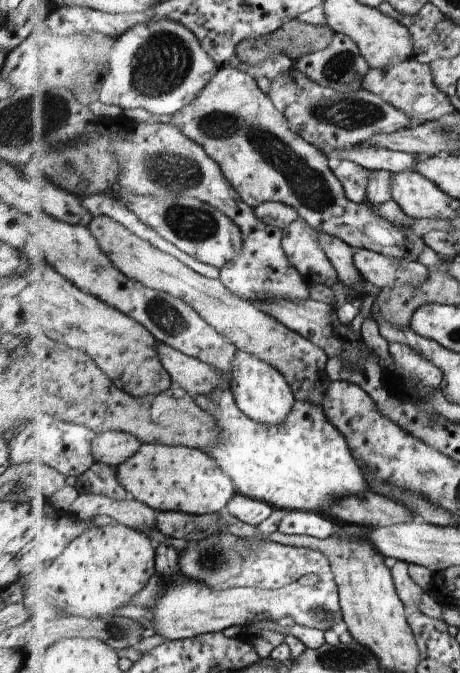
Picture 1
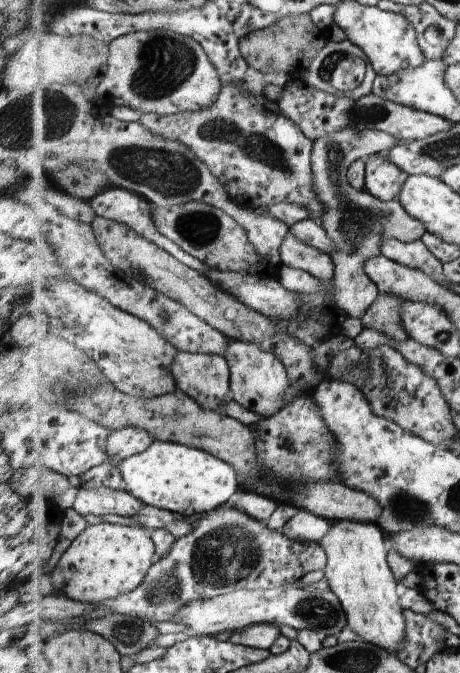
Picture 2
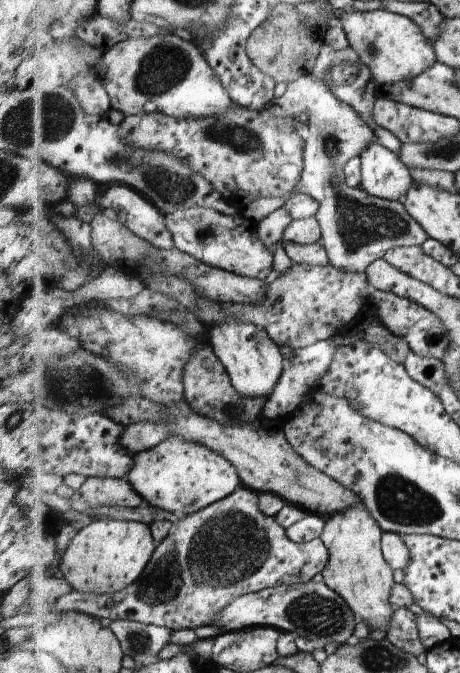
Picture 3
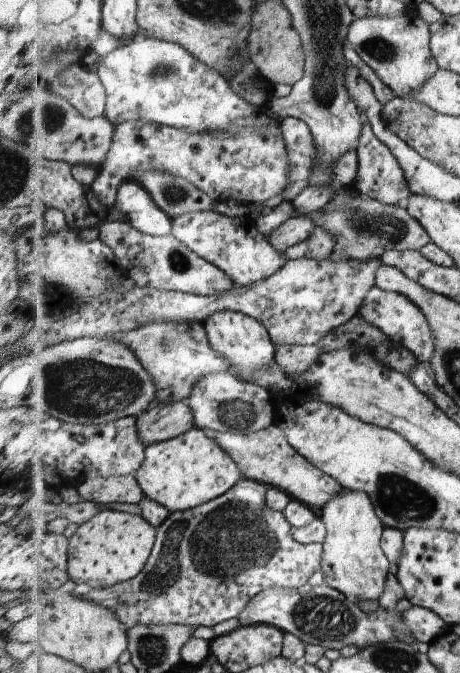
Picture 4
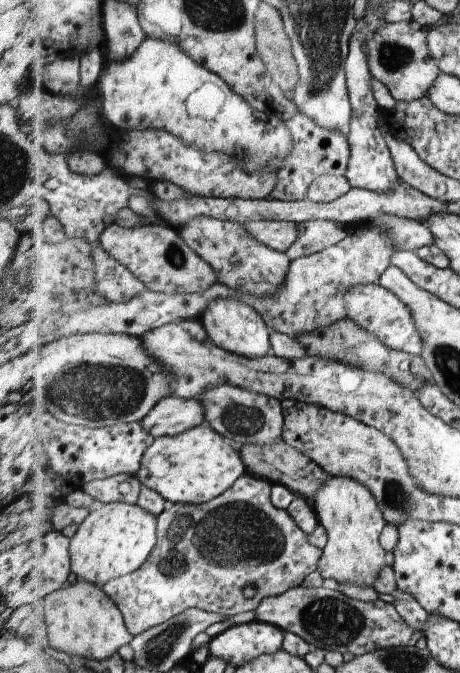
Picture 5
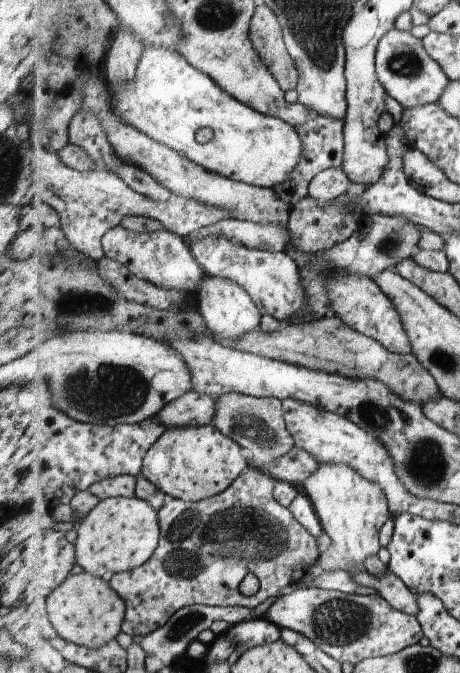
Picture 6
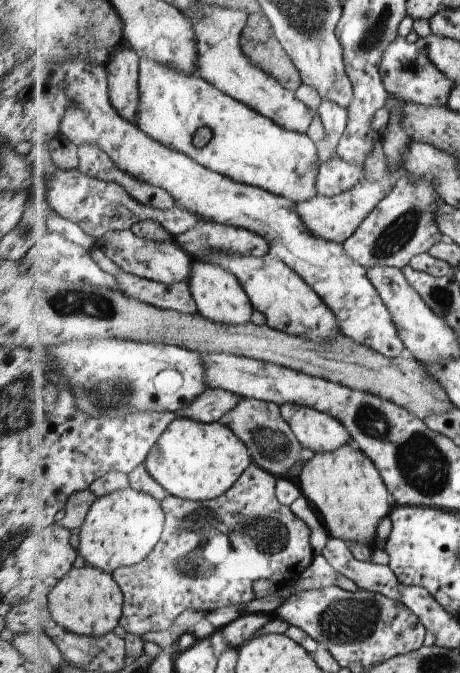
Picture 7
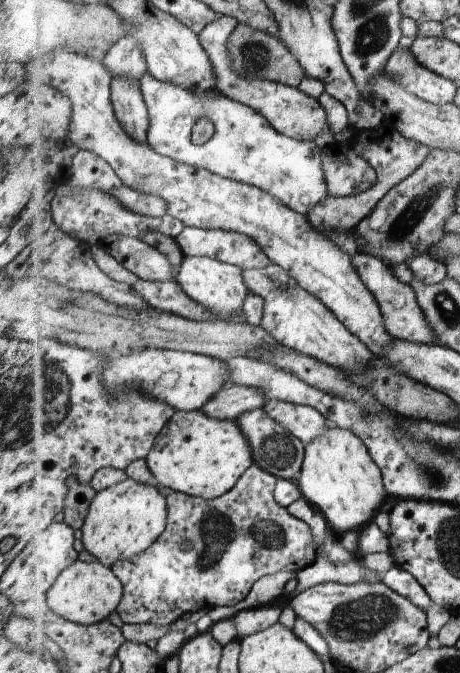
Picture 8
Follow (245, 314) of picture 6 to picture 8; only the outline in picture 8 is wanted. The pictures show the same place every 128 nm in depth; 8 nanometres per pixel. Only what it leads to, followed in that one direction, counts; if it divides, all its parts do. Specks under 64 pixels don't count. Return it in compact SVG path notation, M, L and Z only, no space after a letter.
M185 256L175 280L190 297L222 315L243 311L249 291L244 281L244 269L215 257Z

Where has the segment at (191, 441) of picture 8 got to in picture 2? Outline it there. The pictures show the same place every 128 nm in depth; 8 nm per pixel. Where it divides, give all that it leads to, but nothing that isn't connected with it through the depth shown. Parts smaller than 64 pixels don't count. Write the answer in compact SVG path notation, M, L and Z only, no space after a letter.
M153 442L148 450L123 461L120 470L125 482L127 482L126 490L136 498L139 498L145 505L166 509L185 517L193 516L193 514L206 515L228 504L229 500L243 488L240 474L236 472L231 464L203 450L181 444L173 444L173 442Z

